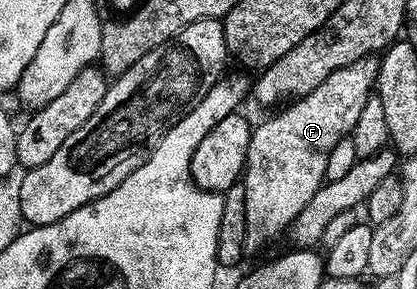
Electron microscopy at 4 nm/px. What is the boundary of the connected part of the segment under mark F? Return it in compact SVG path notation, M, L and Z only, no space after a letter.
M373 55L357 59L346 67L338 67L338 71L326 75L314 91L295 98L284 107L289 109L281 108L276 111L281 113L266 118L253 128L242 174L246 191L245 254L258 252L279 233L280 236L287 234L298 217L298 211L314 199L326 180L330 151L351 134L366 101L374 96L379 66L379 56Z

